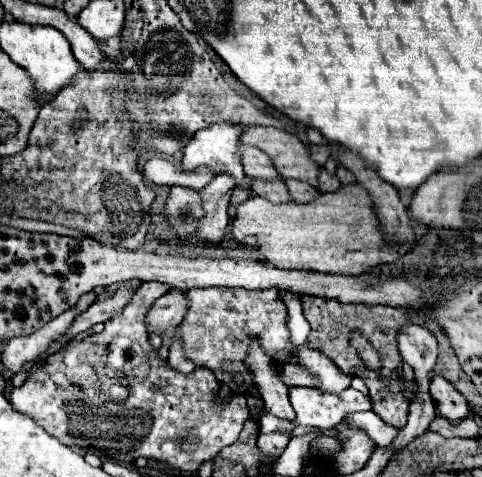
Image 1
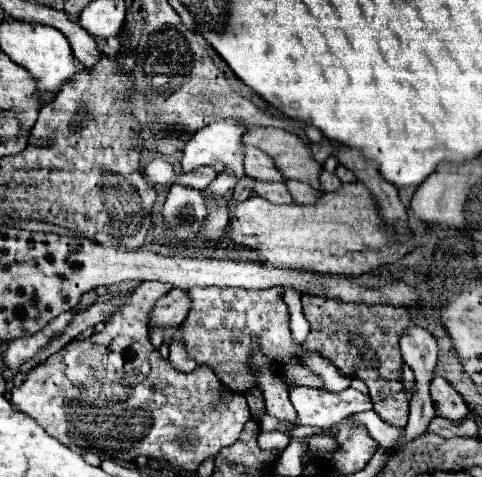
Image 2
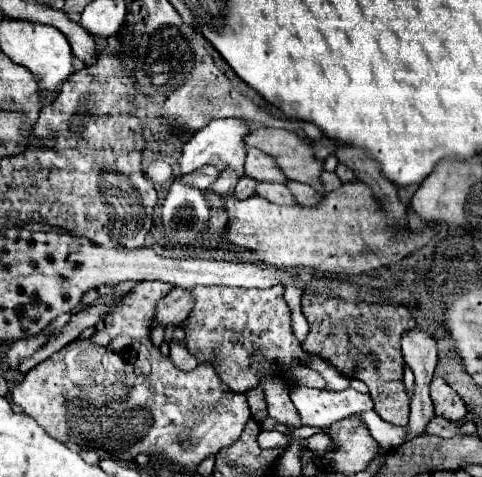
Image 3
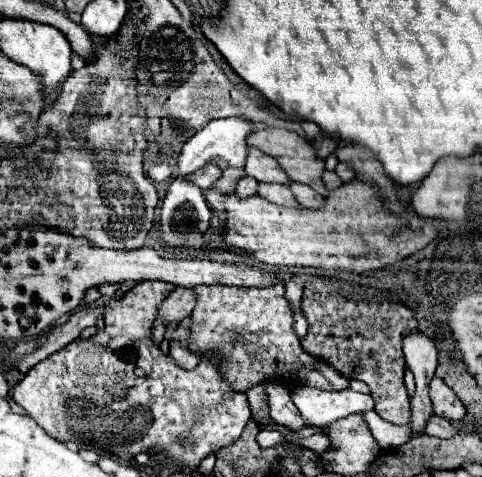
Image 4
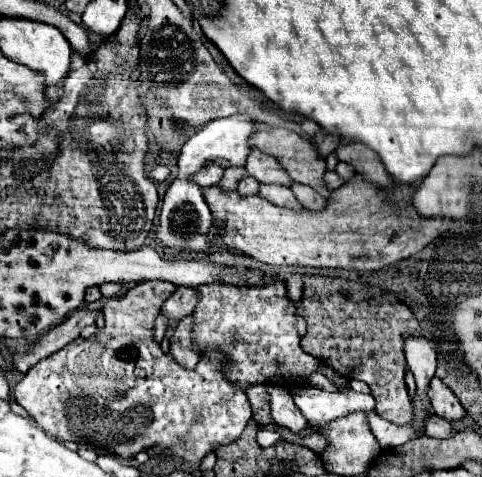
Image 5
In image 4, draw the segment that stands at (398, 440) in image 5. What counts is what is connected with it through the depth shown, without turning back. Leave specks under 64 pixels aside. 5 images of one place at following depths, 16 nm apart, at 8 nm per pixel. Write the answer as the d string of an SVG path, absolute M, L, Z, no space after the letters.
M364 412L362 416L364 416L364 422L368 424L372 436L378 440L378 444L380 444L384 450L404 444L404 442L408 440L408 436L410 436L408 426L390 424L390 422L382 420L376 412Z

